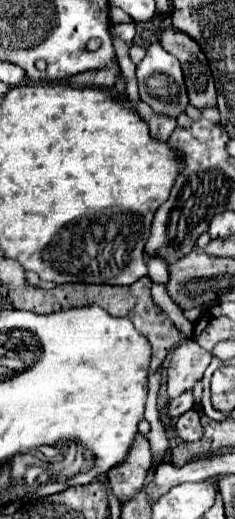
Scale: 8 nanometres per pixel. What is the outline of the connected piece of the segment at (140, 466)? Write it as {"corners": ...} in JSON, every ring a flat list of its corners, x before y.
{"corners":[[138,432,134,444,128,450,126,460,108,472,110,486,116,498,128,500,130,496,134,496,142,488,150,464,152,464,152,454,150,454,148,438]]}

